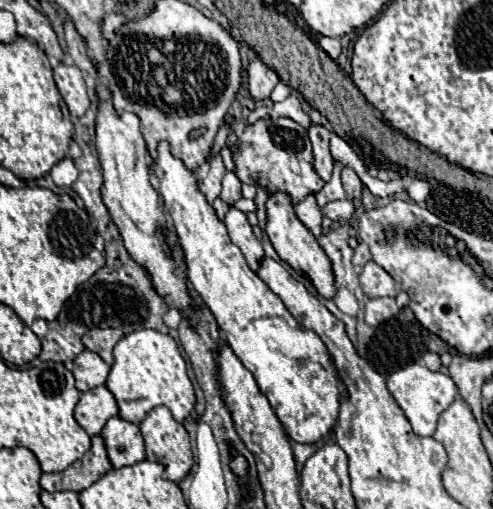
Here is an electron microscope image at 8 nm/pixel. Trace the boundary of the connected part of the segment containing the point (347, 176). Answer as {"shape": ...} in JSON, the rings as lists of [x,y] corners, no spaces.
{"shape":[[[350,168],[342,170],[342,184],[344,184],[344,190],[346,190],[350,200],[356,200],[356,198],[362,196],[362,186],[364,184],[360,182],[360,178],[356,176],[354,170],[350,170]]]}

